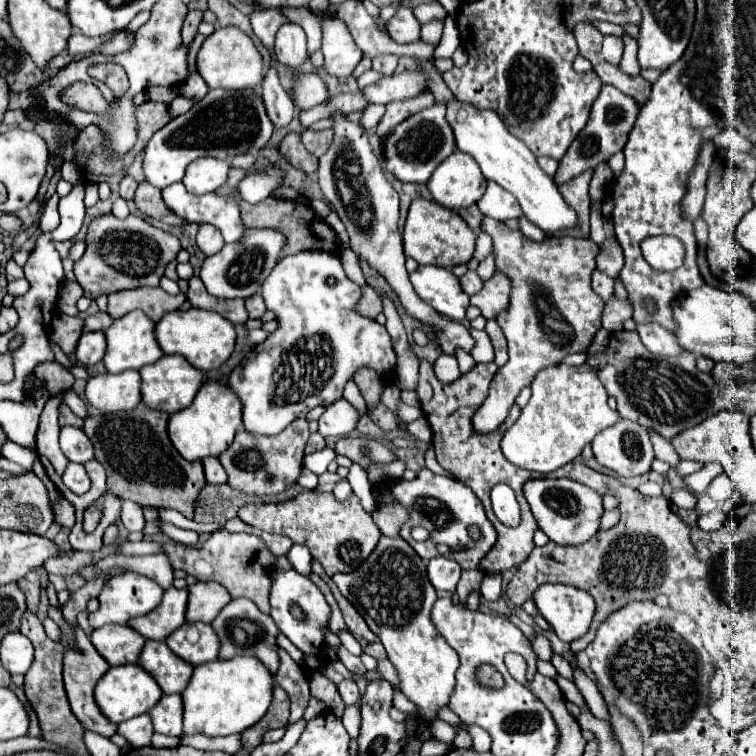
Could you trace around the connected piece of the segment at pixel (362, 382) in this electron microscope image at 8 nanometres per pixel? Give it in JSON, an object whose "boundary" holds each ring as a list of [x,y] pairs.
{"boundary":[[[359,369],[353,377],[357,383],[363,399],[367,401],[367,407],[375,407],[381,403],[381,393],[383,393],[383,381],[373,369]]]}

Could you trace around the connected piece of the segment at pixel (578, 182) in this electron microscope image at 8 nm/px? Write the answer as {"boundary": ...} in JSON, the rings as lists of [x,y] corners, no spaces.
{"boundary":[[[591,171],[581,173],[573,177],[569,183],[557,185],[559,193],[563,195],[565,203],[575,209],[577,213],[577,227],[575,229],[565,229],[555,235],[569,235],[569,237],[581,237],[589,239],[589,181],[591,181]]]}

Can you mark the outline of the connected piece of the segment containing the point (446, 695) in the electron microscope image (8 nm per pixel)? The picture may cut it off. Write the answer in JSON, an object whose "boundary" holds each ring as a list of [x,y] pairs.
{"boundary":[[[383,535],[361,569],[347,575],[335,573],[331,579],[385,645],[387,657],[399,675],[399,689],[417,707],[417,717],[421,719],[417,735],[421,741],[429,741],[433,737],[431,725],[439,719],[439,711],[449,707],[449,699],[455,691],[459,657],[431,623],[429,613],[437,601],[437,593],[427,579],[425,561],[417,557],[411,545],[401,537]]]}

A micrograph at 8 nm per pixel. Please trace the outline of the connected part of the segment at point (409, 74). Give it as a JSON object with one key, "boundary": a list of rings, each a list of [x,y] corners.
{"boundary":[[[417,69],[417,71],[405,71],[401,75],[389,75],[383,77],[381,81],[367,85],[361,93],[367,99],[367,103],[391,103],[397,99],[409,99],[413,95],[417,95],[419,91],[423,91],[427,87],[425,75]]]}

